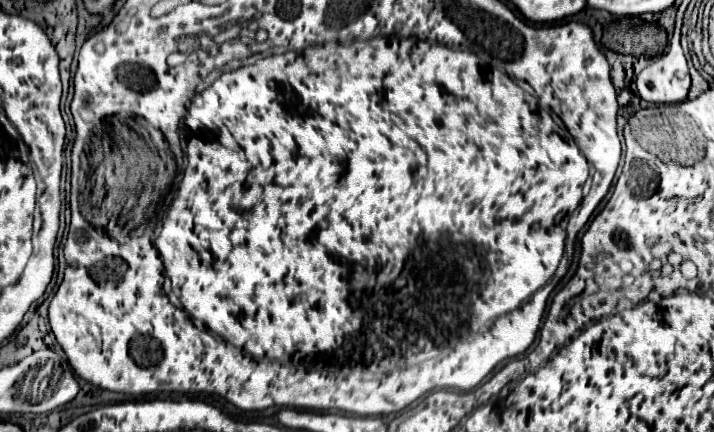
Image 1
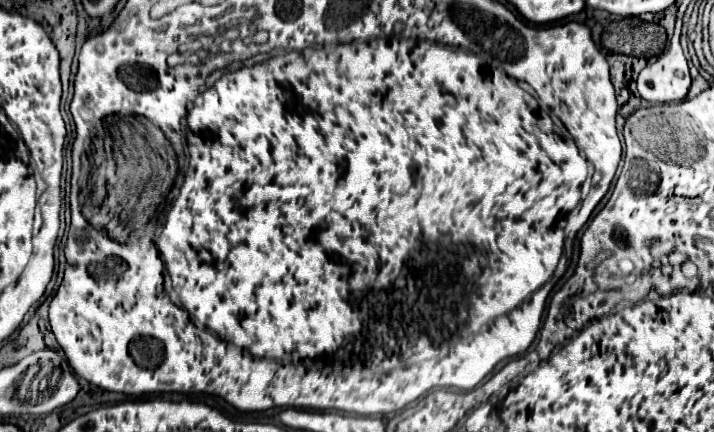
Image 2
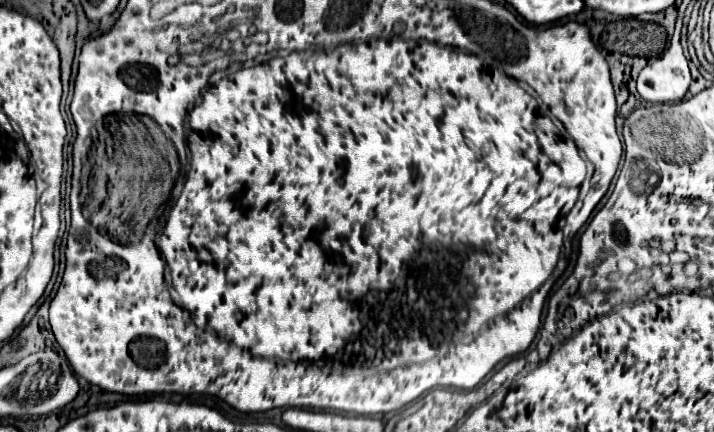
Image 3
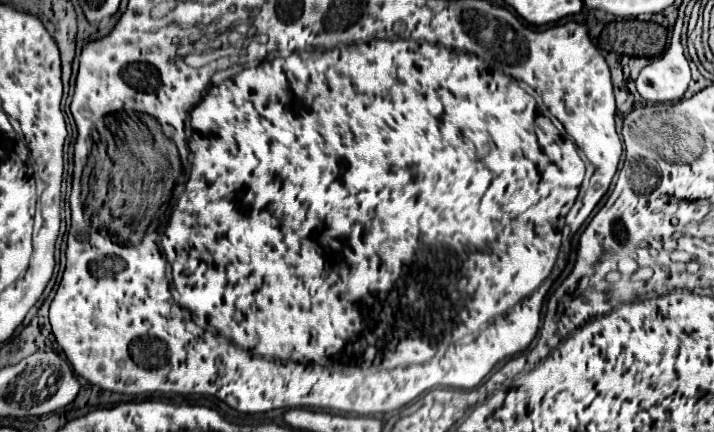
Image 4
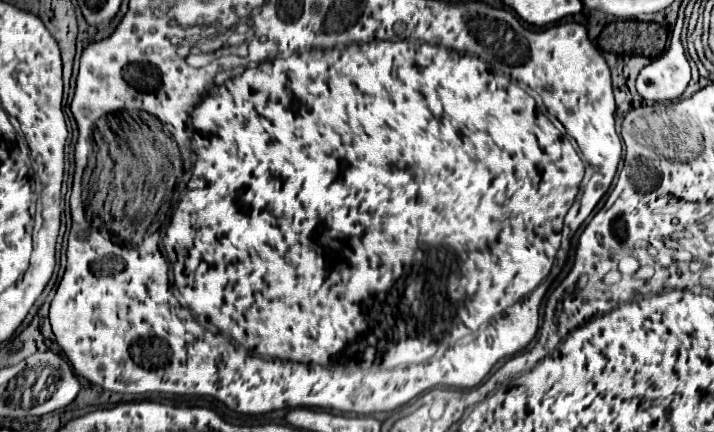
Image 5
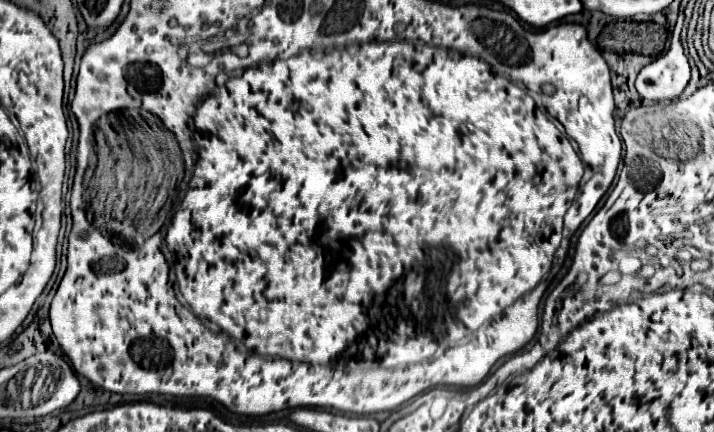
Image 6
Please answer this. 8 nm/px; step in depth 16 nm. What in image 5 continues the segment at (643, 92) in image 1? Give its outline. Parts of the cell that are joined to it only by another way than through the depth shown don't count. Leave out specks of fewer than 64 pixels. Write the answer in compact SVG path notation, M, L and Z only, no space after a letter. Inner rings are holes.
M682 14L672 32L670 46L648 66L644 66L636 78L636 90L646 100L676 100L682 96L690 82L690 66L680 44L680 22Z

